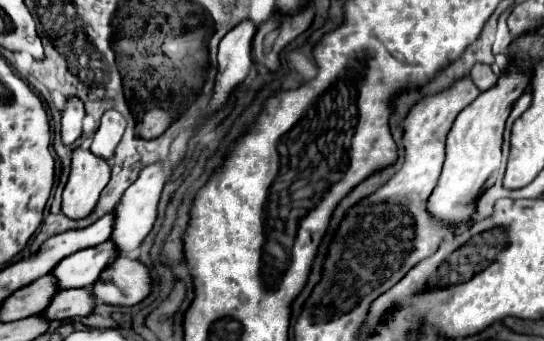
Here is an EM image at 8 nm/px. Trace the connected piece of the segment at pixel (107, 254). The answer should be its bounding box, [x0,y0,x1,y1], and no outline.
[54,239,120,289]

